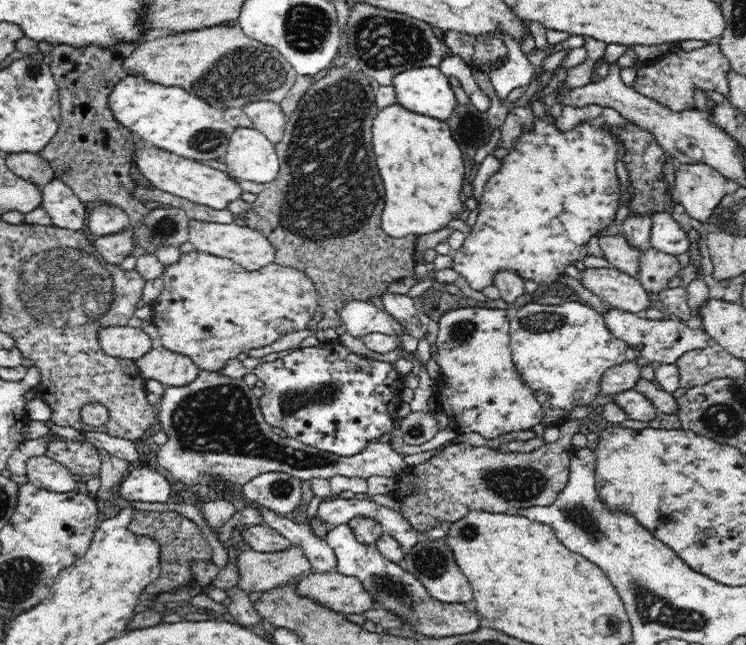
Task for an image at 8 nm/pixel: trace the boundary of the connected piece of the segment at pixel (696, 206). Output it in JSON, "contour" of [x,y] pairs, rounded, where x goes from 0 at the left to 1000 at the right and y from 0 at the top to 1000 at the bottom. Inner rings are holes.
{"contour":[[[908,254],[905,278],[905,301],[902,304],[908,315],[918,322],[918,330],[930,341],[949,349],[950,340],[960,326],[960,319],[973,304],[973,278],[960,268],[957,262],[946,254]]]}

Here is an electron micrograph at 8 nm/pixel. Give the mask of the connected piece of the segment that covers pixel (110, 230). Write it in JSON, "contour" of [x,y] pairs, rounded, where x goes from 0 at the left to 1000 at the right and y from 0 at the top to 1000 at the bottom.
{"contour":[[[131,318],[118,336],[118,353],[123,363],[145,366],[177,353],[174,336],[164,321],[155,318]]]}

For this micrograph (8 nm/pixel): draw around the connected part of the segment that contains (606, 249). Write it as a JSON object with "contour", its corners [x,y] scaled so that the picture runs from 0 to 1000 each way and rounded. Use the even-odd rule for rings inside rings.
{"contour":[[[834,360],[802,367],[800,389],[820,416],[855,433],[858,425],[858,397],[863,388],[842,374]]]}

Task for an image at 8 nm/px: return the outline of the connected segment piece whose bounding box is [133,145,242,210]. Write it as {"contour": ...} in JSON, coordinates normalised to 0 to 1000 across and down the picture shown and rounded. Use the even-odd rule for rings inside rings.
{"contour":[[[197,225],[184,229],[178,236],[178,251],[202,288],[290,326],[303,324],[303,318],[319,309],[324,298],[323,288],[316,285],[315,279],[290,264],[290,260],[276,257],[268,250],[247,245],[214,228]]]}

